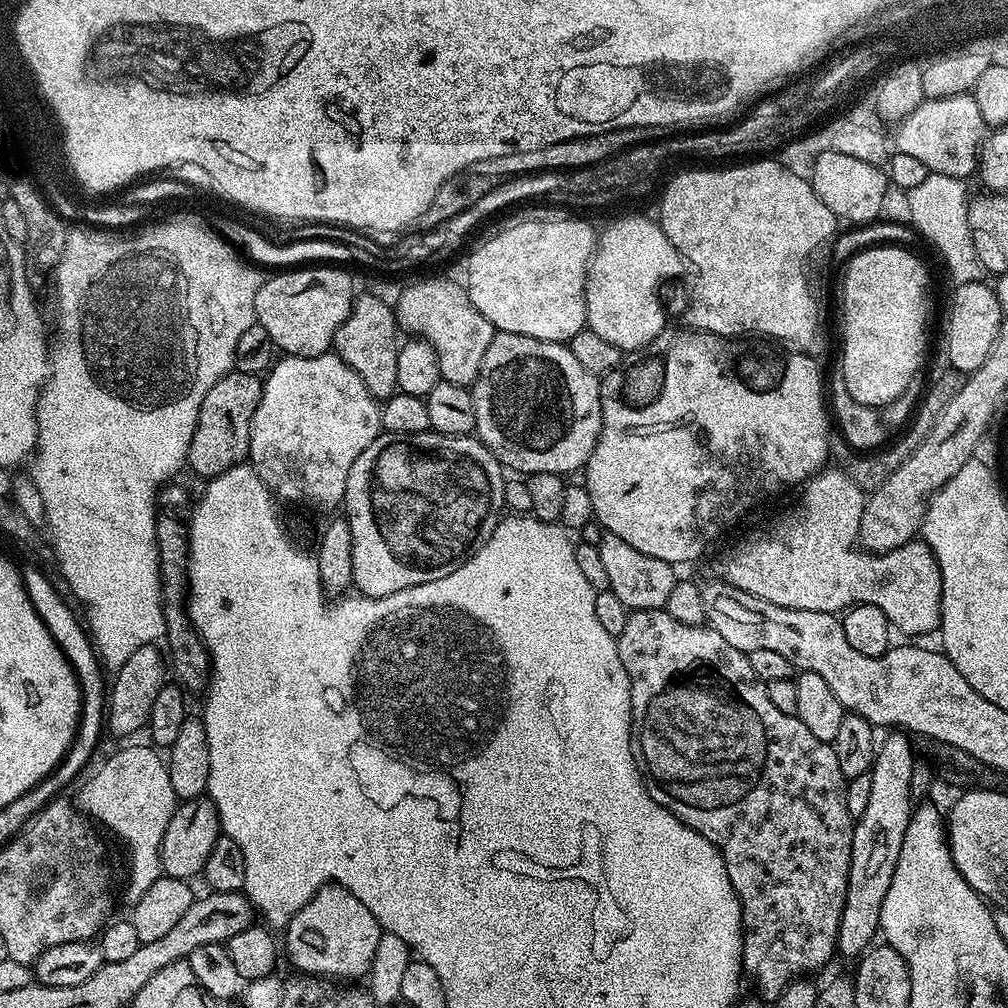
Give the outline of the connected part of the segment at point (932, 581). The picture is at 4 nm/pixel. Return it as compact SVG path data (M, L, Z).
M825 467L823 470L811 476L803 485L804 497L797 502L793 508L785 510L781 516L776 516L761 532L756 532L753 536L748 536L745 540L740 540L724 557L720 560L716 572L721 581L730 586L734 586L738 590L742 590L746 594L754 594L754 598L766 598L766 602L774 602L774 606L786 606L790 610L818 610L819 612L830 612L833 614L843 613L852 607L853 604L869 604L870 606L878 606L878 610L882 610L882 614L886 614L888 623L892 625L897 633L905 632L905 637L920 638L916 636L924 636L927 632L935 633L940 626L940 573L933 560L931 552L923 543L913 542L904 544L901 548L895 548L892 552L881 552L873 554L867 550L859 550L860 552L851 552L848 549L848 532L852 534L859 533L860 523L862 522L862 510L864 509L864 501L866 494L849 478L847 472L839 467Z

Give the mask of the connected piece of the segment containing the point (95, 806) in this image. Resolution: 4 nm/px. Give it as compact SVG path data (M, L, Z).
M128 742L125 748L120 748L84 785L80 788L80 804L78 803L79 811L83 812L85 816L91 818L97 825L105 824L122 843L128 847L128 901L129 905L134 905L142 898L142 894L146 894L146 890L150 890L150 886L154 886L154 882L159 880L162 875L162 869L160 866L160 847L162 846L162 838L166 834L166 830L170 826L170 818L174 818L176 809L178 807L178 801L174 794L174 786L170 786L170 774L168 773L168 766L165 757L161 755L155 747L144 744L132 744L136 742Z

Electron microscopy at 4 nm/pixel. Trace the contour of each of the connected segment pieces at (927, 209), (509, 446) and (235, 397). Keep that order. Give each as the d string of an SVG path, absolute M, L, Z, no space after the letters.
M934 172L929 173L925 181L914 186L904 196L911 227L922 240L928 240L940 252L953 285L956 286L980 280L984 274L969 226L970 195L965 186L964 180Z
M497 332L486 350L486 358L482 358L478 378L470 386L476 415L475 435L492 451L494 458L513 473L549 472L555 476L579 473L602 430L600 384L597 376L575 360L567 343Z
M235 370L218 378L218 382L210 386L198 410L194 438L190 438L190 450L186 464L194 474L203 478L211 478L248 460L252 415L254 410L258 410L258 402L262 398L263 389L264 385L260 376Z

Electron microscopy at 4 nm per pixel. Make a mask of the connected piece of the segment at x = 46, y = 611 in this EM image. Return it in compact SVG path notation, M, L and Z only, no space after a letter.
M25 567L22 575L24 588L28 592L28 597L38 614L38 618L42 618L46 630L50 630L54 642L64 652L65 658L72 666L72 671L76 673L76 679L80 682L82 715L72 746L67 751L72 755L72 772L75 772L79 777L85 771L84 767L87 766L88 759L91 758L92 751L96 748L96 739L100 736L100 728L102 732L102 721L106 716L106 680L100 677L102 665L96 655L95 647L89 633L86 631L85 625L81 621L81 625L76 621L76 616L72 613L71 606L56 593L55 586L44 577L43 570L40 568L27 569Z

